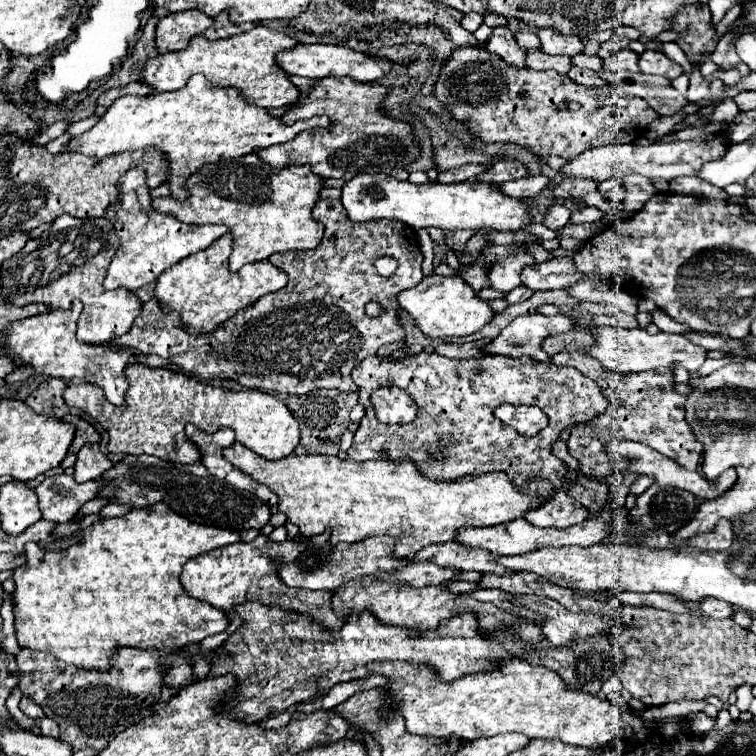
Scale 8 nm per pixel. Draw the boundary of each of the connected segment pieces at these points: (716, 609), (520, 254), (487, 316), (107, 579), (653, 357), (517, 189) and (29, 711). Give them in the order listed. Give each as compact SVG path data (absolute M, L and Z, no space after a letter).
M702 600L700 604L700 618L730 618L734 608L728 602L720 600Z
M516 250L514 256L502 260L502 262L496 262L490 270L490 282L492 282L492 288L494 290L500 290L500 292L510 292L518 286L522 286L522 280L520 280L520 274L524 268L536 264L534 258L524 252L524 250Z
M432 274L424 278L418 286L398 294L402 310L406 310L418 324L418 328L430 338L462 338L478 332L494 318L494 310L488 300L482 300L460 276L444 278Z
M154 504L154 506L148 506L148 508L134 508L132 512L128 512L126 516L122 518L106 518L106 520L100 520L100 522L94 522L92 526L88 526L84 532L82 532L84 540L82 544L76 544L76 546L70 546L70 550L64 550L64 552L44 552L42 548L38 548L38 544L34 542L28 542L26 544L26 558L28 558L28 564L22 566L22 568L16 568L14 570L14 580L16 580L16 590L12 594L14 602L16 602L16 608L14 608L14 616L16 616L16 638L18 638L18 644L20 648L28 648L28 650L40 650L40 652L50 652L54 654L58 660L66 662L66 664L74 664L74 666L82 666L82 668L96 668L96 670L110 670L112 666L112 656L118 652L118 648L124 648L124 646L138 646L138 648L144 649L172 649L181 648L186 644L194 644L194 642L202 642L204 638L218 634L218 632L224 632L228 628L228 616L202 602L202 600L196 600L192 596L188 596L188 592L182 588L180 584L180 572L182 572L182 566L198 556L198 554L204 554L204 552L210 552L214 548L222 548L222 546L228 546L228 544L234 544L234 542L240 542L240 534L236 530L226 530L226 528L216 528L216 526L206 526L206 524L196 524L192 520L188 520L186 516L174 512L168 504Z
M598 326L594 338L596 338L596 344L582 352L600 360L602 366L606 366L618 374L638 374L638 372L644 372L650 368L674 368L674 366L682 366L690 374L694 374L704 364L706 354L708 354L706 348L694 344L692 340L688 340L682 334L658 332L658 334L650 336L648 332L644 332L640 328L624 330L624 328L612 328L612 326Z
M544 174L538 176L526 176L520 180L512 180L512 182L504 182L500 188L502 192L508 192L508 196L514 198L536 198L544 188L548 188L550 178Z
M24 696L22 700L20 700L20 710L26 714L26 716L30 716L30 718L44 718L44 712L42 712L42 708L32 700L32 698L28 698L28 696Z

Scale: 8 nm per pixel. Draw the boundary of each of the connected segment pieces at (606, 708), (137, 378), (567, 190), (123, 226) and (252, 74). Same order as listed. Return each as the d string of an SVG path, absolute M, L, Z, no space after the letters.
M504 658L494 670L468 674L454 682L442 682L440 676L426 664L388 660L386 676L390 678L390 692L400 698L396 712L406 718L406 730L418 736L456 736L460 740L478 740L504 732L522 732L528 738L556 738L570 746L594 748L606 746L616 738L628 739L633 733L633 729L620 718L620 710L608 698L592 696L584 690L574 690L556 672L540 664L530 664L522 658Z
M130 364L126 368L126 378L130 384L128 392L126 392L126 406L110 404L104 398L102 388L96 384L86 384L86 382L84 384L70 384L64 390L64 400L68 406L76 406L90 416L98 412L98 416L94 420L98 420L108 430L108 434L110 434L108 450L110 452L116 452L116 454L152 454L152 456L158 456L158 458L168 460L168 462L184 462L184 464L198 462L202 458L202 454L200 454L198 446L194 442L190 442L188 436L184 434L184 426L190 422L194 426L200 426L206 432L216 432L218 426L228 426L236 432L236 442L244 444L246 448L250 448L252 452L256 452L258 456L262 456L266 460L280 460L280 458L290 456L300 442L298 422L294 420L294 416L290 414L286 404L282 400L274 398L272 394L260 392L260 390L232 392L226 388L216 388L216 386L194 382L194 378L188 374L172 372L168 368L148 368L144 364Z
M567 177L562 180L560 186L554 188L556 198L570 198L570 196L580 196L584 198L588 192L597 189L598 182L592 179Z
M144 168L128 170L118 182L118 198L110 204L106 218L112 220L118 238L122 240L122 248L116 252L104 286L108 290L116 288L130 288L138 290L150 282L154 282L164 270L180 262L184 256L190 256L198 250L208 248L214 240L228 232L226 226L220 224L206 224L206 226L190 226L176 220L172 214L156 212L150 198L150 188L146 184Z
M256 24L248 32L214 42L204 36L194 36L186 50L160 54L154 60L150 60L150 64L146 64L142 72L142 80L148 82L154 88L154 92L166 92L180 90L182 86L186 86L190 76L200 72L212 84L234 86L242 90L246 100L252 100L262 108L280 108L294 104L300 98L300 90L290 82L290 76L276 64L276 54L294 46L298 46L298 40L286 36L284 32L270 30L262 24Z

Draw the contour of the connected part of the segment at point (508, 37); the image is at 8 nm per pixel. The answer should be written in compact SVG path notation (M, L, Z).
M494 28L490 42L486 42L486 50L498 54L506 64L514 68L526 66L526 52L516 44L516 38L508 28Z

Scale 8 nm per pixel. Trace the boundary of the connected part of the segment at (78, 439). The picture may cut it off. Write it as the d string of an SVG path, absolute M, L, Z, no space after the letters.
M66 416L64 420L66 420L66 422L72 422L72 424L76 426L76 436L74 436L74 442L72 442L72 446L70 446L70 454L78 454L84 444L100 442L100 434L98 434L98 432L94 430L94 426L90 426L84 418Z

